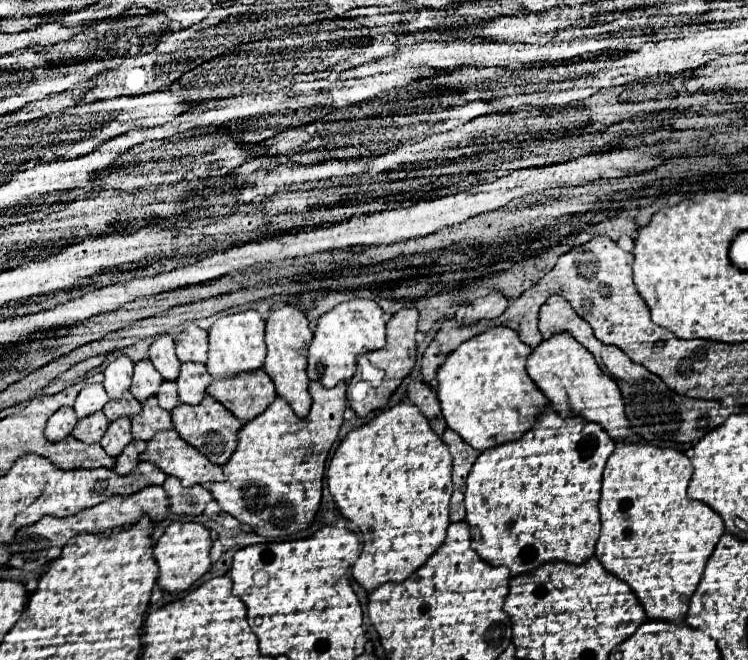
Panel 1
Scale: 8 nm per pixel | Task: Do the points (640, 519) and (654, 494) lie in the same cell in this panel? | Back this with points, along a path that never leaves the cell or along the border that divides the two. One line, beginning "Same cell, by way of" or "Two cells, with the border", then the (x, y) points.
Same cell, by way of (638, 511)

